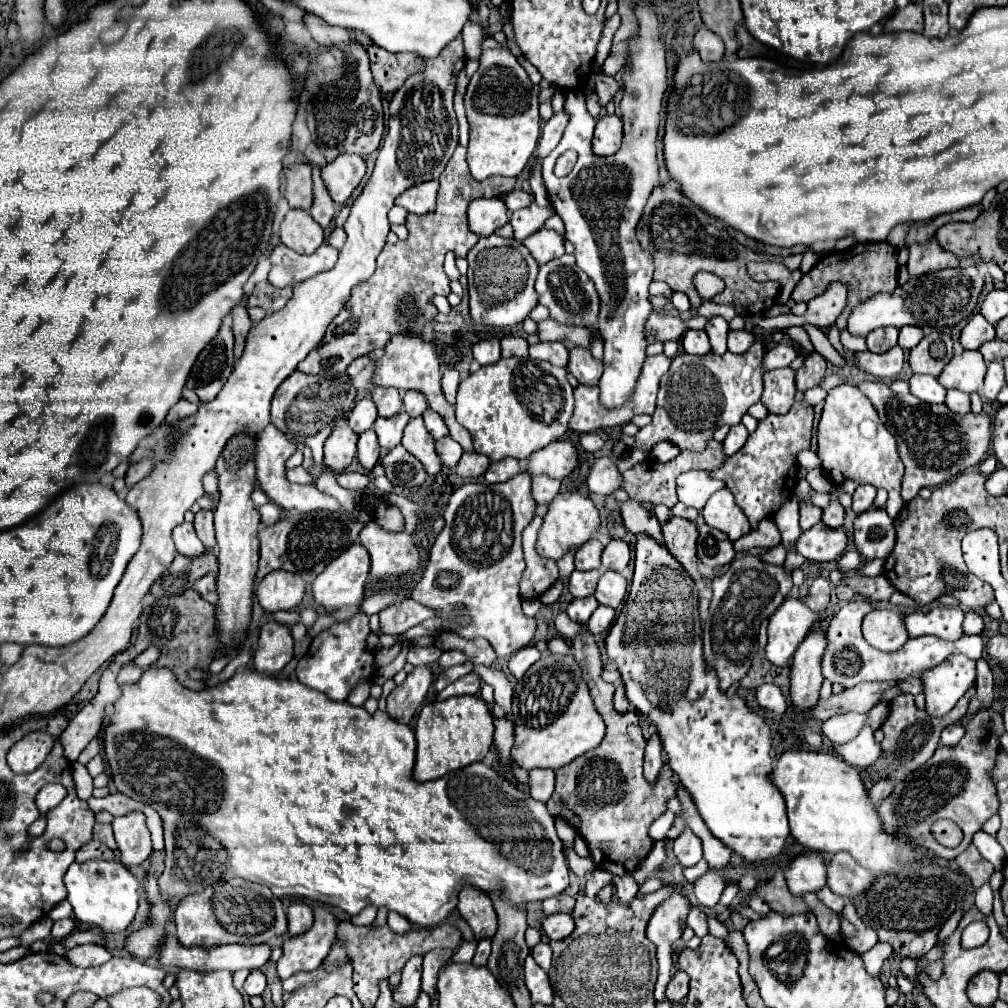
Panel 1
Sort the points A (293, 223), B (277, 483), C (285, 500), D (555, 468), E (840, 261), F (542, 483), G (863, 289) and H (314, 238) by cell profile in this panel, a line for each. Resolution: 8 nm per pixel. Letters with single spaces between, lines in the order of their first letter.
A H
B C
D
E G
F

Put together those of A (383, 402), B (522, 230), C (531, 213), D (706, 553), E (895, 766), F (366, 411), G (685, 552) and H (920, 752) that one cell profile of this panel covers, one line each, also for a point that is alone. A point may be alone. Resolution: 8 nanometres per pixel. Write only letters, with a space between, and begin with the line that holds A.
A
B C
D
E H
F
G

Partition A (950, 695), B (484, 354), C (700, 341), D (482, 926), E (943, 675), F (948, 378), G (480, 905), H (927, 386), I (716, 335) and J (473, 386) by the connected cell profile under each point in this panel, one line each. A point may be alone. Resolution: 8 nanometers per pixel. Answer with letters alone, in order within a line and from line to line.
A E
B
C
D G
F
H
I
J

